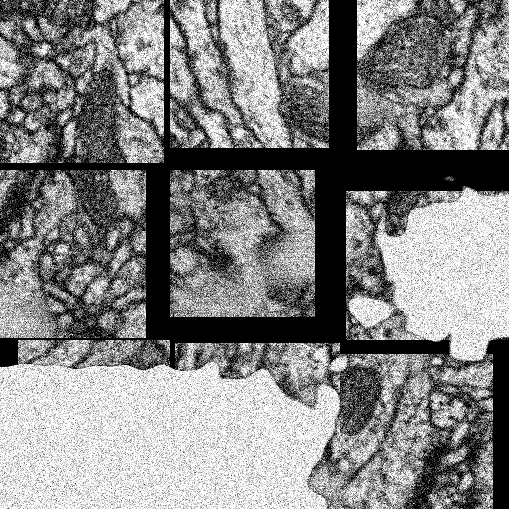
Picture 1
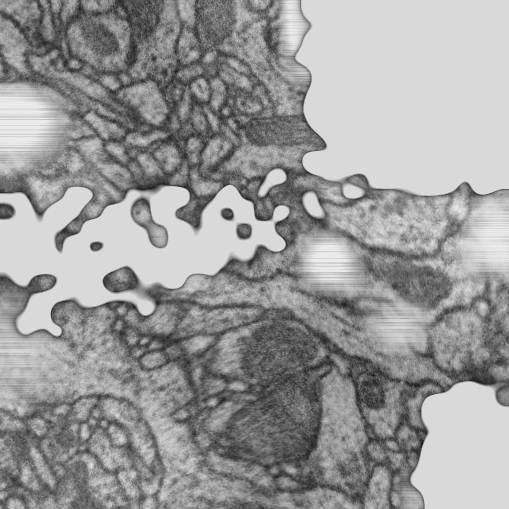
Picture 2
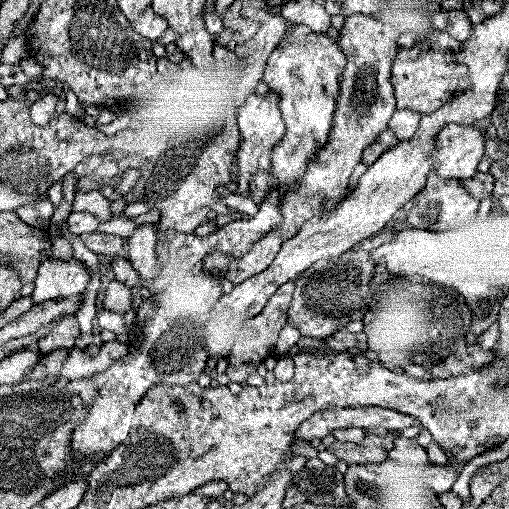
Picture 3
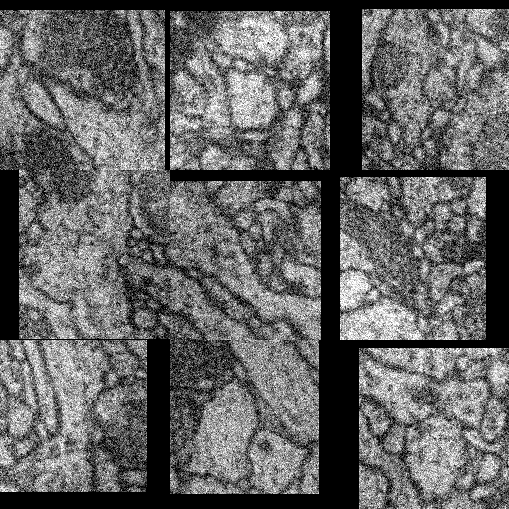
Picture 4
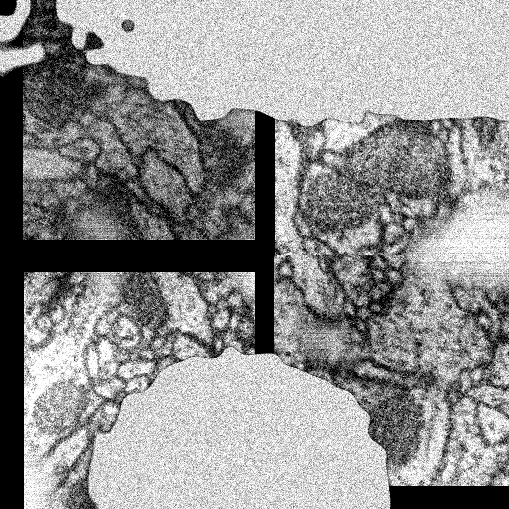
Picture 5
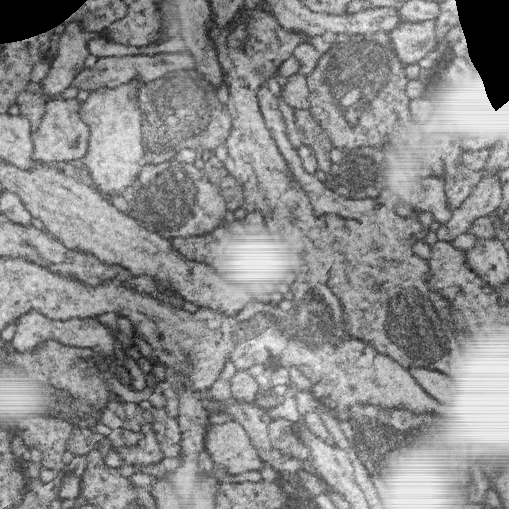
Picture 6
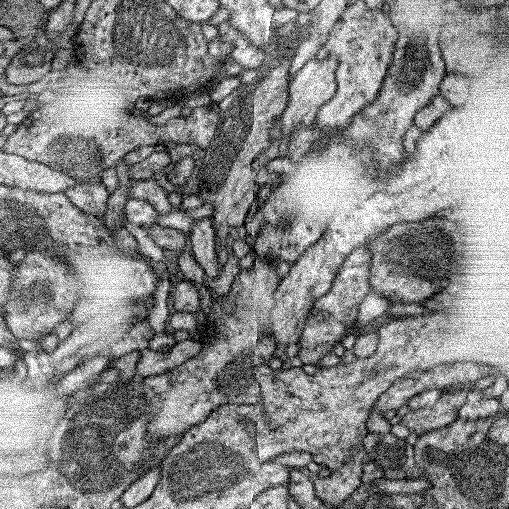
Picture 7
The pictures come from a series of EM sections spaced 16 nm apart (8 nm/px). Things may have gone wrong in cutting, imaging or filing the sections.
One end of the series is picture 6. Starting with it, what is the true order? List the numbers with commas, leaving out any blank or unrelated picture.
6, 4, 1, 3, 7, 2, 5

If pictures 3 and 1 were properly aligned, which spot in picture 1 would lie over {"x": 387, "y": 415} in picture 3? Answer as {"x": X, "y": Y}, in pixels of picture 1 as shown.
{"x": 490, "y": 132}

